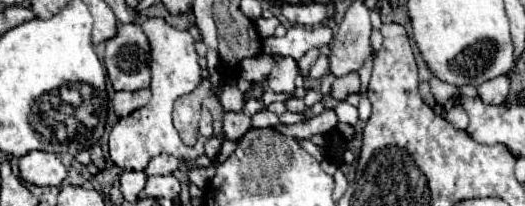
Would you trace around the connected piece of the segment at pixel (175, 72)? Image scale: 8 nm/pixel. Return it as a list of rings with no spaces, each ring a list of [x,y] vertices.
[[[153,17],[145,19],[141,23],[145,29],[149,43],[151,43],[151,101],[149,105],[133,111],[125,119],[121,117],[111,133],[109,133],[109,155],[111,161],[127,171],[143,171],[149,163],[149,159],[167,153],[177,159],[185,161],[195,161],[199,155],[203,155],[203,143],[213,135],[213,121],[211,113],[207,109],[201,109],[201,121],[199,121],[199,137],[193,147],[183,145],[179,139],[177,129],[173,127],[171,113],[173,113],[173,103],[181,95],[189,95],[195,91],[203,79],[201,67],[199,67],[199,55],[195,51],[195,39],[191,37],[189,31],[179,31],[173,25],[169,25],[163,17]]]

